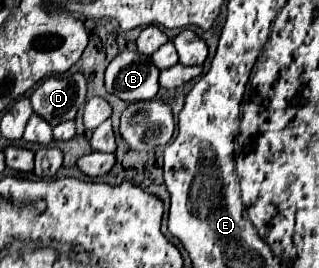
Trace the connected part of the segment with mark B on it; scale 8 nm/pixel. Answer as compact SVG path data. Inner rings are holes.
M119 52L105 70L105 88L125 102L151 100L159 90L159 70L139 52Z

